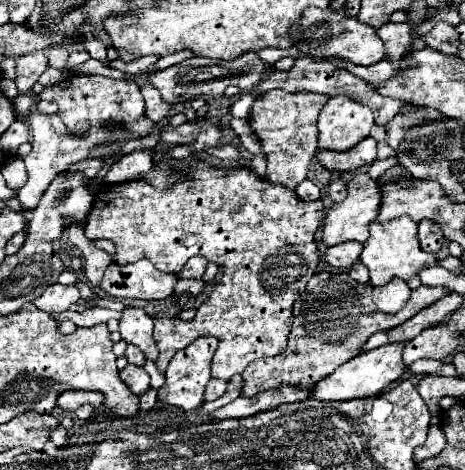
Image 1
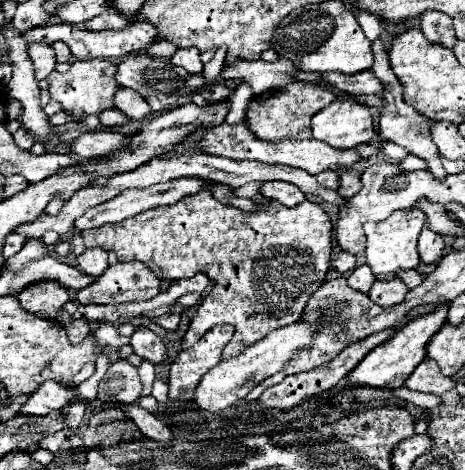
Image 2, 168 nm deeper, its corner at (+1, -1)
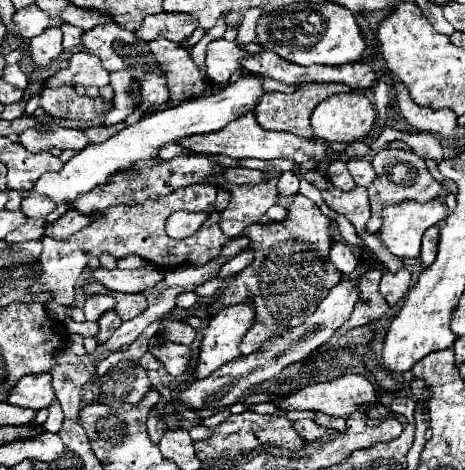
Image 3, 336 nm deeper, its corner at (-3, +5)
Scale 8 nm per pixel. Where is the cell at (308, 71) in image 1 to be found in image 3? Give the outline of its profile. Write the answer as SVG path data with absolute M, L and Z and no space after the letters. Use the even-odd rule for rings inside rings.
M224 38L214 40L206 48L206 72L212 82L228 82L232 72L242 70L240 60L248 58L250 52L240 48L236 42L228 42Z

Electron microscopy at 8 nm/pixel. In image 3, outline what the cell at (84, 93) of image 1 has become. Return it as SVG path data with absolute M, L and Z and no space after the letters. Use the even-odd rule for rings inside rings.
M76 52L70 58L68 68L54 72L46 80L46 88L60 88L60 86L104 88L108 84L110 84L110 72L102 66L100 58L90 52Z

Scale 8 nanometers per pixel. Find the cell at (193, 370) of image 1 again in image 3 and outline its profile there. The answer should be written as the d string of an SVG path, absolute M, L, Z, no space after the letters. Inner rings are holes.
M248 304L230 306L210 318L208 326L202 330L202 344L194 372L196 378L206 378L224 362L240 356L238 344L252 326L252 318L252 306Z

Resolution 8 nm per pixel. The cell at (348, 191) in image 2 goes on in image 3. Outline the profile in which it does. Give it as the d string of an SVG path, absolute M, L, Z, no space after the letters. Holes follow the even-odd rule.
M350 158L348 160L348 170L350 170L352 178L356 180L356 186L364 186L364 188L368 188L372 184L374 176L376 176L372 164L364 158Z

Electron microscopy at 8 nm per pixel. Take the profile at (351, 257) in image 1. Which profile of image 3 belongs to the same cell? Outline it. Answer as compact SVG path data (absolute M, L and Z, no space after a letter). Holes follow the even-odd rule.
M334 244L330 250L330 260L342 274L350 274L358 264L356 256L352 254L350 246L346 246L346 244Z

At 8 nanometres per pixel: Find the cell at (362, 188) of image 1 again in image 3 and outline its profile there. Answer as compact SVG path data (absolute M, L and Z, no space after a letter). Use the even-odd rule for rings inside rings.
M382 150L374 156L372 166L376 168L376 178L368 188L368 198L370 198L370 210L372 216L366 224L368 232L378 232L380 230L380 212L386 206L394 206L406 200L414 200L414 202L430 202L436 198L442 198L444 194L444 184L434 180L434 176L428 172L424 158L416 156L414 152L406 152L406 150Z

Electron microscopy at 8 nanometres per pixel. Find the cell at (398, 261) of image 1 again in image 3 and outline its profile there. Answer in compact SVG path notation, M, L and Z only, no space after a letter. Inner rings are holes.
M432 200L426 204L400 202L382 210L380 242L400 258L418 258L422 234L448 216L446 204Z

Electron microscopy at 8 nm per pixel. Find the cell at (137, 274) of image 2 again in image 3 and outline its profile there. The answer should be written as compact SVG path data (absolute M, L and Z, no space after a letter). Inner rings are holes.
M92 294L86 298L82 310L86 314L86 320L96 322L100 318L100 314L104 314L104 310L112 310L114 304L116 304L116 298L108 296L108 294Z

